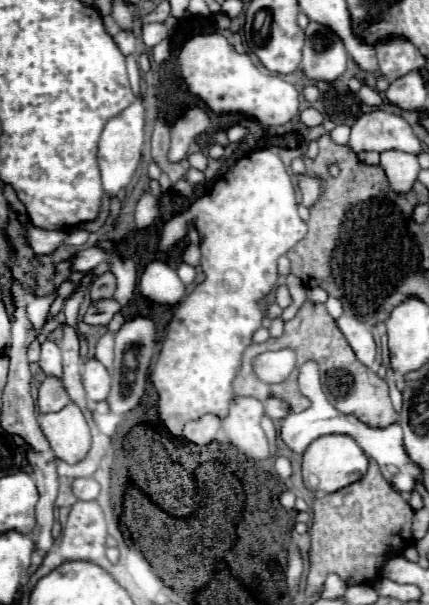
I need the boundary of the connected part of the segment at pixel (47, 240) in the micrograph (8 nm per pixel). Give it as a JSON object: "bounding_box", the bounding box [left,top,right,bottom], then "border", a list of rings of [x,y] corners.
{"bounding_box":[26,223,66,255],"border":[[[28,223],[26,227],[30,235],[30,247],[36,255],[52,255],[66,239],[66,231],[46,231],[46,229],[34,227],[32,223]]]}

